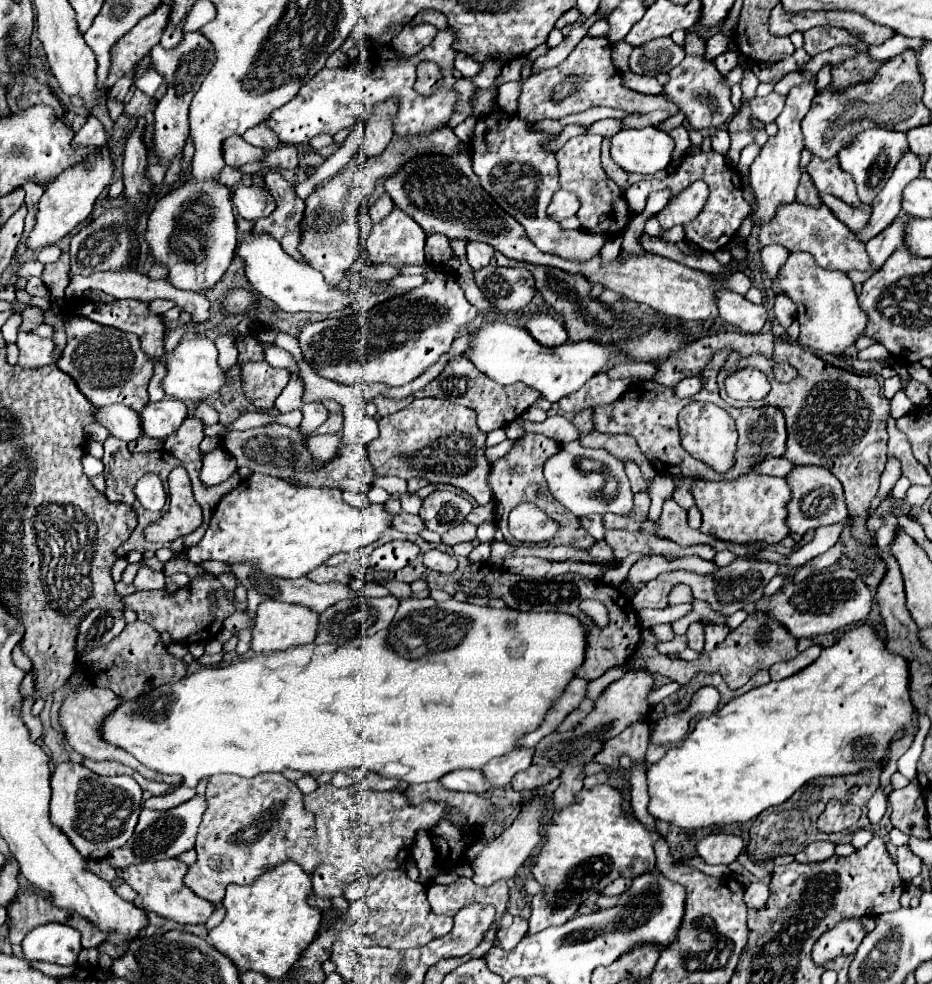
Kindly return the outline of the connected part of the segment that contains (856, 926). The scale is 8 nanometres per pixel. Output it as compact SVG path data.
M846 918L818 938L818 944L812 950L812 960L824 966L826 962L838 956L854 954L860 942L864 940L864 936L866 936L866 928L860 922L860 918Z

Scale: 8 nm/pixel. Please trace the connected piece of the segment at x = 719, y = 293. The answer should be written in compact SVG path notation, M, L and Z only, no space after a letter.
M728 288L716 290L716 304L720 318L746 334L758 334L768 320L768 312L762 304L752 304L742 294L730 292Z

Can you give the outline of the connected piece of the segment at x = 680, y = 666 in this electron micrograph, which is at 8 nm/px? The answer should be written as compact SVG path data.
M754 612L750 614L736 630L732 630L726 640L716 646L712 652L702 652L696 660L692 662L684 662L678 658L668 658L656 652L654 648L654 636L644 630L642 632L642 642L640 642L640 652L644 656L648 656L650 662L650 672L658 672L660 676L666 676L678 684L686 684L696 672L708 672L708 674L720 674L728 688L736 690L742 688L758 670L768 670L772 664L776 662L786 662L798 656L796 650L796 640L792 640L792 636L788 636L788 632L784 632L784 628L780 628L778 624L772 624L772 620L768 620L768 616L764 616L764 612Z

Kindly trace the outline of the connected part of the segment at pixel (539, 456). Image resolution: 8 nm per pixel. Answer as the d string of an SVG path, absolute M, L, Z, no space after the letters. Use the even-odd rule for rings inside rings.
M524 434L520 440L516 440L516 444L512 446L512 450L502 456L500 460L496 460L492 464L490 476L488 476L488 486L494 492L494 506L496 506L496 526L502 530L504 540L508 544L514 544L514 536L508 532L508 514L512 508L516 508L522 502L532 502L536 504L548 518L552 518L560 530L556 532L556 536L552 538L552 544L564 544L564 546L574 546L574 548L590 548L596 540L582 528L580 518L576 518L572 512L568 512L562 504L558 504L556 498L552 498L548 484L544 480L542 474L542 464L544 460L548 460L550 456L554 456L560 450L560 444L552 438L546 438L542 434Z

